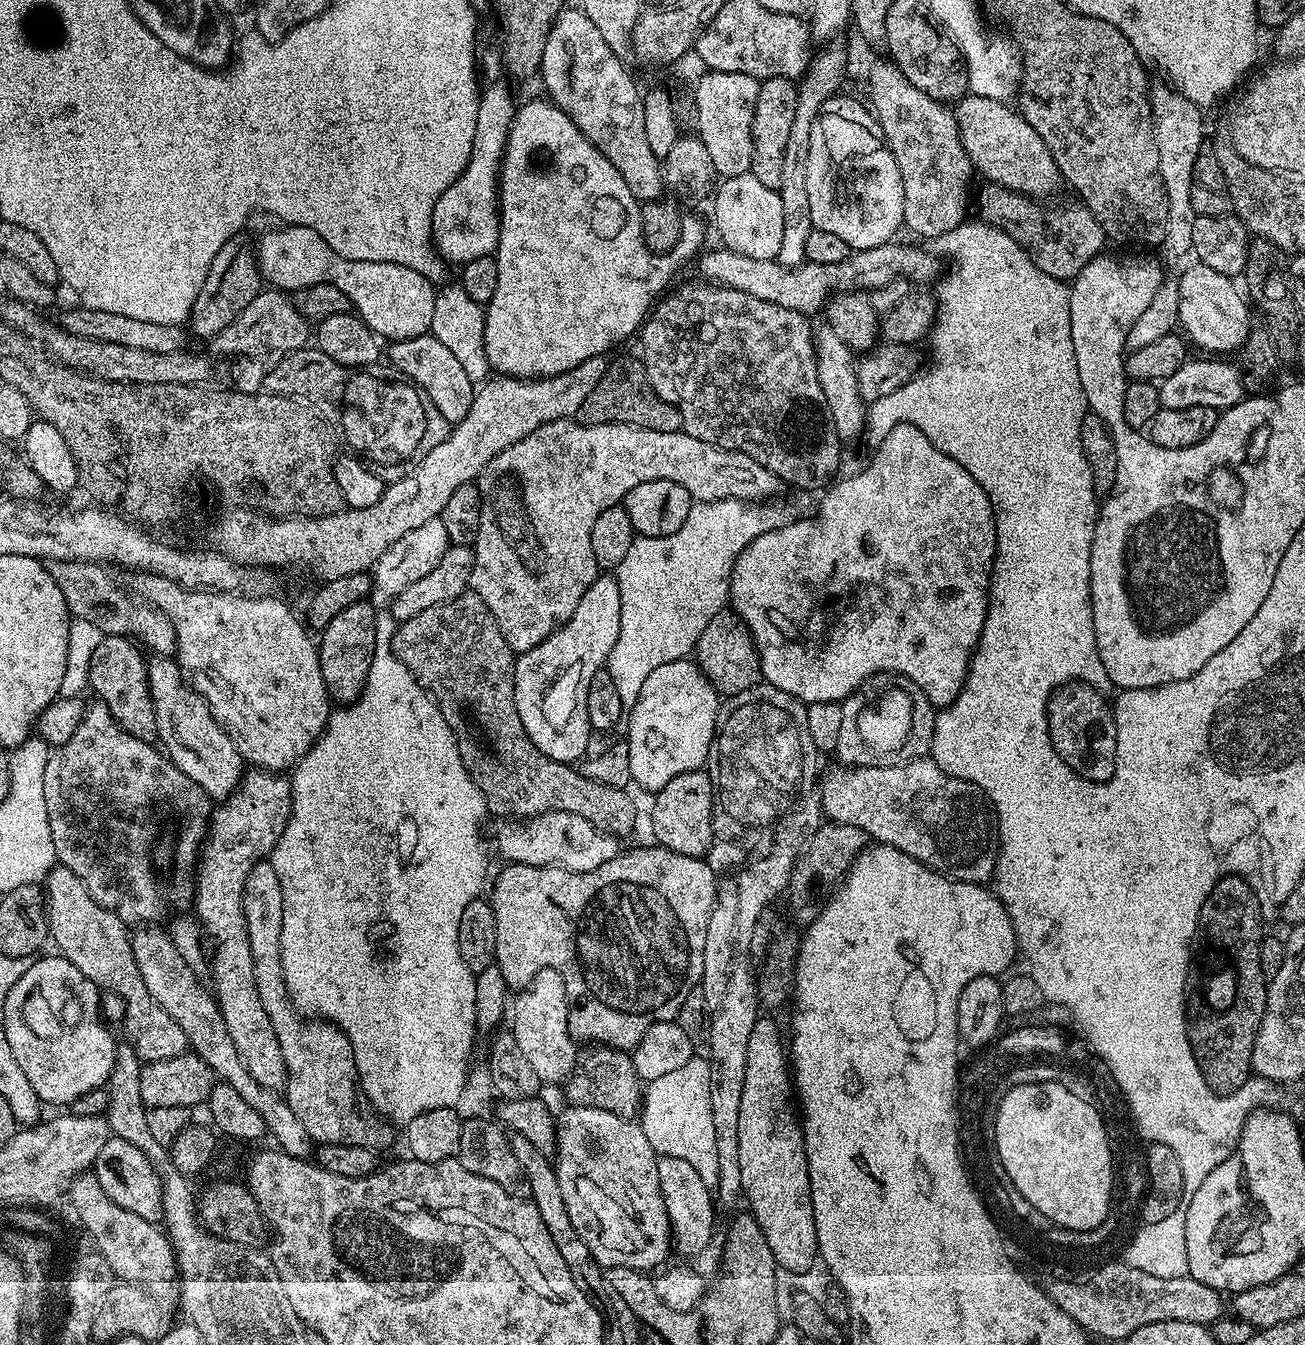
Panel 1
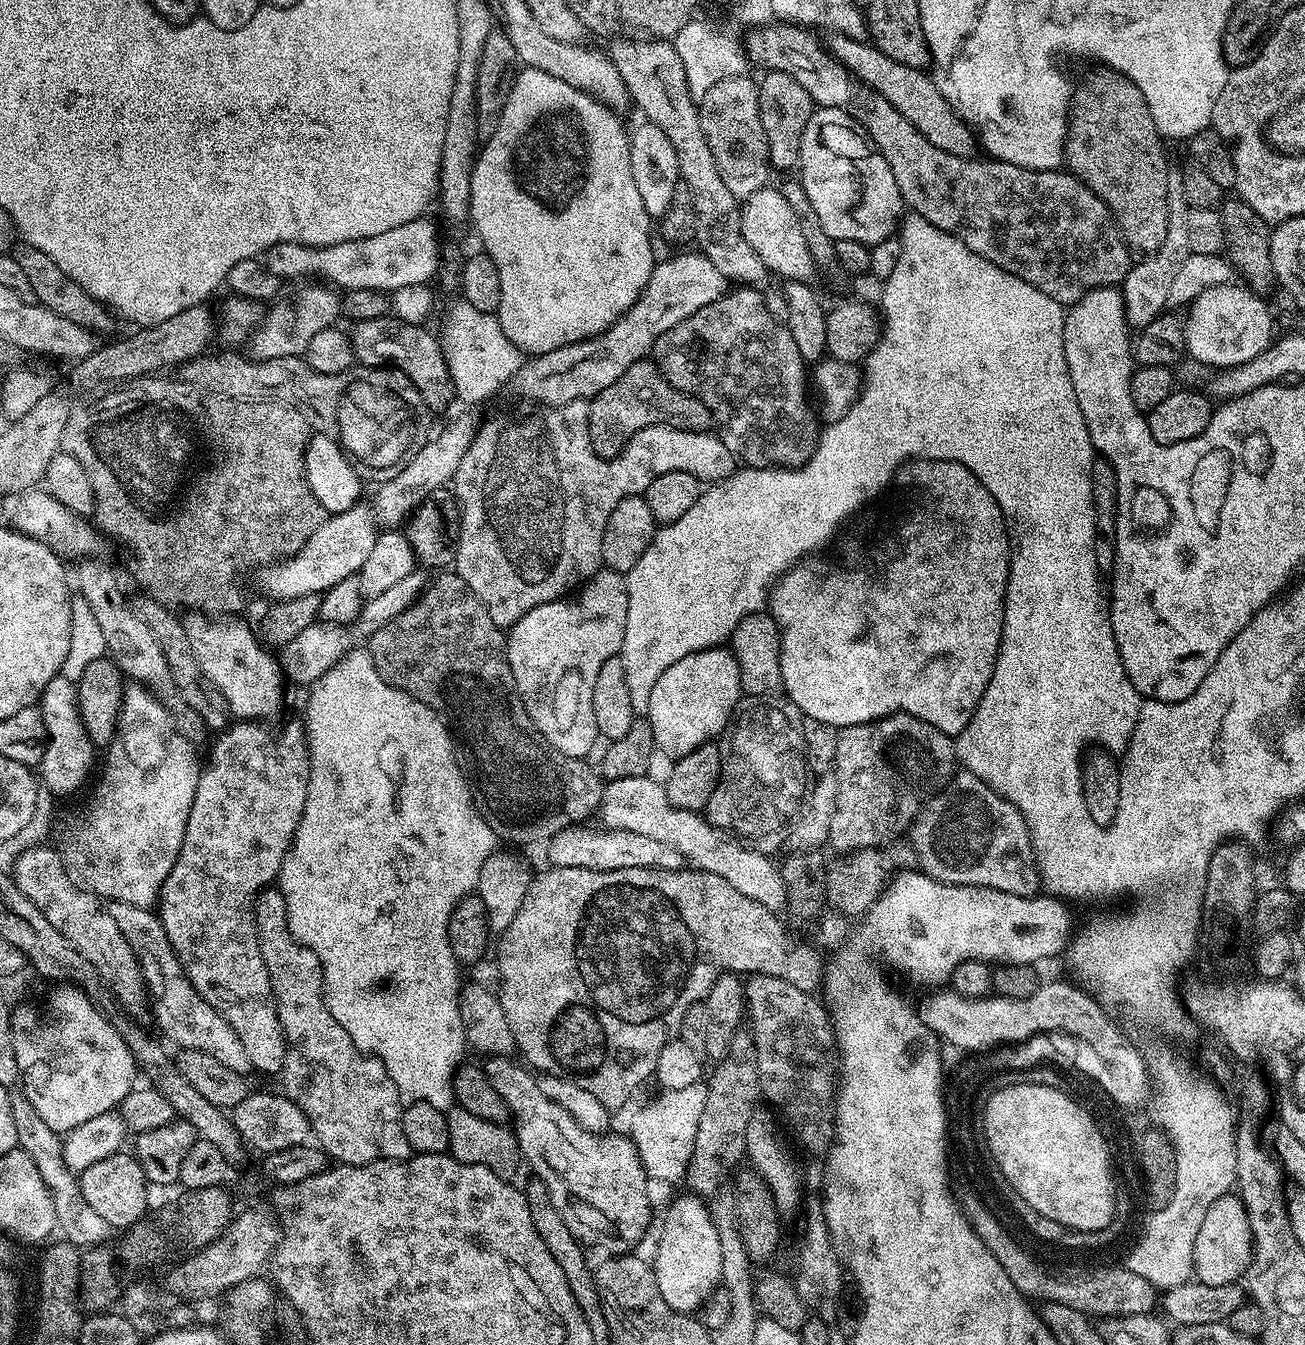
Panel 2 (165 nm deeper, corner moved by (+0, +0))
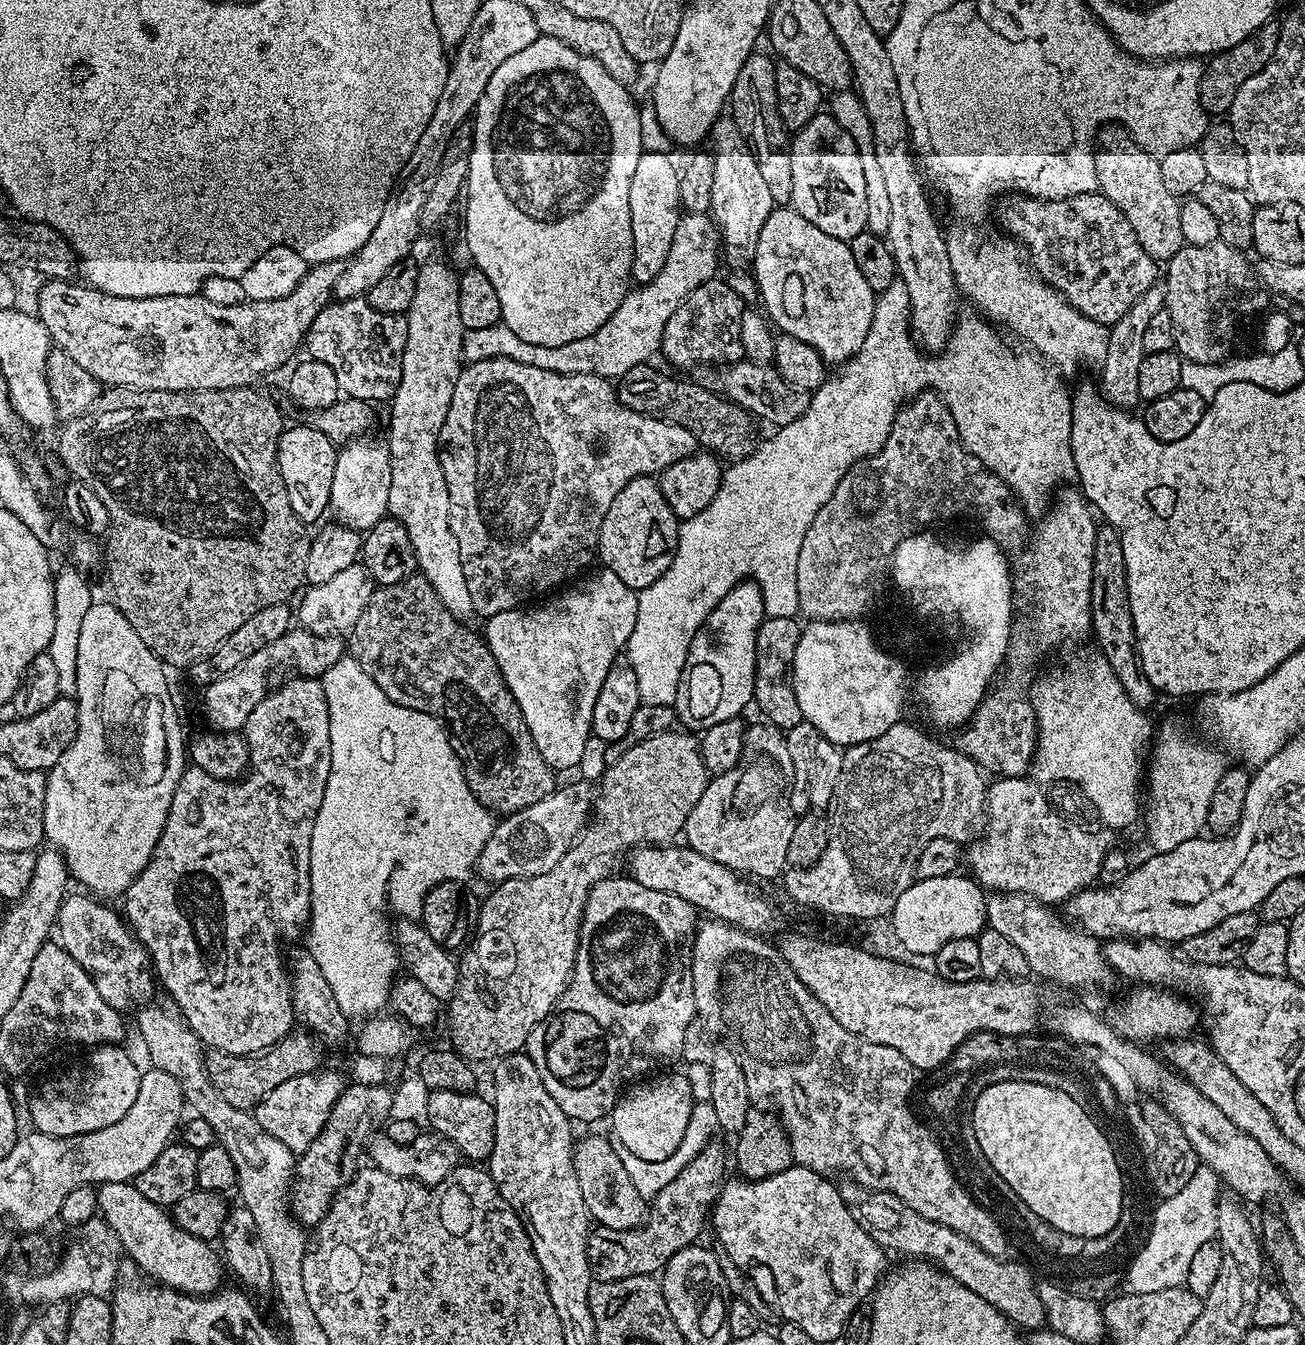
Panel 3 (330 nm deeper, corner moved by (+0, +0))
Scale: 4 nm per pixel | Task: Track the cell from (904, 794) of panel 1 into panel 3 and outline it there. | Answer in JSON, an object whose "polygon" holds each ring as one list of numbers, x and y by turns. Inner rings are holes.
{"polygon":[[1001,776,993,779,986,788,986,823,976,839,971,841,966,848,966,864,972,867,971,879,975,880,981,888,992,892,1018,892,1029,898,1035,898,1039,903,1056,906,1056,903,1066,902,1069,897,1089,887,1099,877,1100,867,1104,861,1104,855,1110,851,1108,840,1100,832,1091,832,1080,825,1080,820,1072,811,1076,808,1076,800,1068,793,1069,789,1063,783,1037,783,1032,778,1024,776]]}

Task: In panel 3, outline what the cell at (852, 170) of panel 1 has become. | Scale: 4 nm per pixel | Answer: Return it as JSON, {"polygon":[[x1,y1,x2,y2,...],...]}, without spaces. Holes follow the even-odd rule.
{"polygon":[[821,114,814,117,804,128,799,129,791,137,792,153,790,154,790,182,792,183,792,198,790,206,806,222,814,222,818,230,826,230,839,240,850,241,858,233,865,231,867,226,866,210,866,183,865,175,862,174,862,161,858,156,858,150,846,132,828,114]]}

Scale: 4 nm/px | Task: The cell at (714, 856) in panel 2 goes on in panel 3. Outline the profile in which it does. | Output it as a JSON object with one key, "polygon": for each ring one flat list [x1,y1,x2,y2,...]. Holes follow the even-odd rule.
{"polygon":[[577,782,557,787,542,802,534,802,534,806,526,806,517,812,507,813,504,820,493,827,490,838,476,860,475,871,480,872,484,880,499,882,501,880,517,880,518,878,534,878,538,874,546,874,558,863,558,858,570,850,576,837,586,827,594,812,594,788,591,783]]}

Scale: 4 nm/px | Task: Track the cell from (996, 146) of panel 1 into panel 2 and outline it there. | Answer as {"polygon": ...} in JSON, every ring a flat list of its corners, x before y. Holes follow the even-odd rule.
{"polygon":[[835,34,827,38,827,51,840,65,867,88,882,94,882,98,886,98,886,102,890,102,890,106,894,106,894,110,898,110,898,114,902,114,902,118,906,118,906,122,910,122,910,126,917,128,934,146,955,156,971,157,975,153,972,151,977,151,978,140,973,129,951,108,946,98,942,98,931,75,918,68,902,66,902,62,894,62,894,58,886,58,886,54,879,52,871,42]]}

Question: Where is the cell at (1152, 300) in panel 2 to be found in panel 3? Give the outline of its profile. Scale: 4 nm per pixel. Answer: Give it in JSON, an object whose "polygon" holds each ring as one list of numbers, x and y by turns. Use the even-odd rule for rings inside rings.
{"polygon":[[1158,282,1150,290,1146,290,1146,294,1142,294,1142,298,1138,298,1138,302,1134,302,1134,306,1130,306,1130,310,1126,310,1126,314,1118,318,1118,322,1108,328,1106,354,1098,368,1098,386,1104,399,1109,400,1116,408,1132,410,1135,409,1135,404,1141,403,1138,394,1138,373,1142,366,1142,358,1146,355,1145,331,1148,323,1154,319,1154,314,1162,311,1165,311,1164,286]]}

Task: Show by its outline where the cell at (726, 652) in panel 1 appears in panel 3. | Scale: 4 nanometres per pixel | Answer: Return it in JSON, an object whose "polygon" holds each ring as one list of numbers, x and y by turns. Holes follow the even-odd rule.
{"polygon":[[769,616,760,624,758,638,756,639,756,673,754,674,754,704,760,707,760,712,767,723,775,728,787,730,798,726,804,719,802,710,798,706,798,698,794,694,792,681,792,667,794,666,794,650,798,650,798,638,802,624,796,618,774,618]]}

